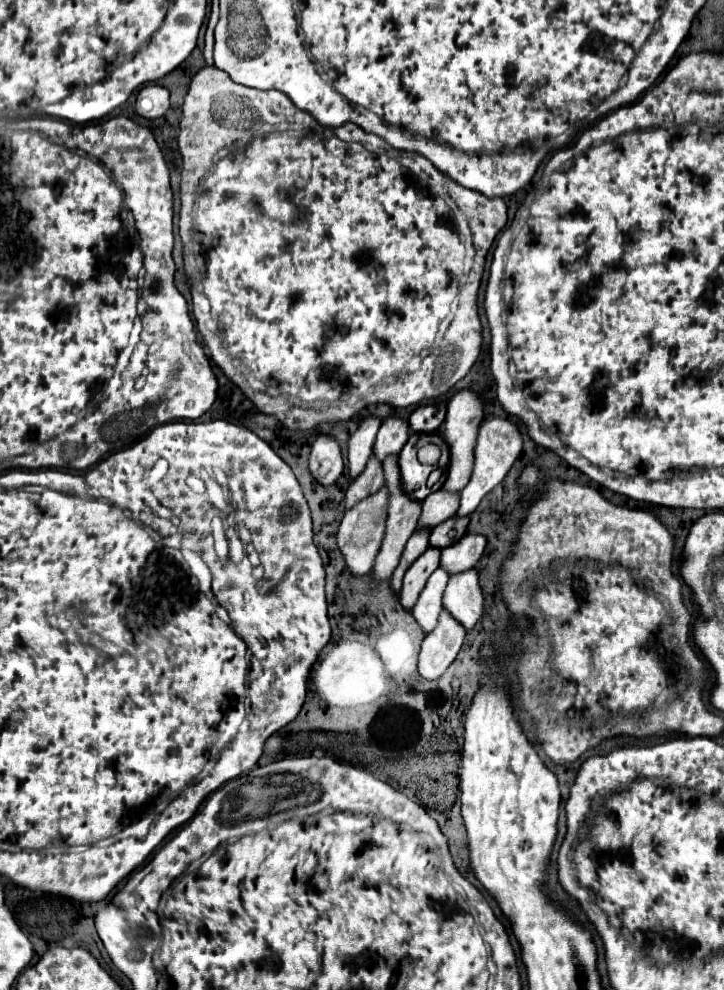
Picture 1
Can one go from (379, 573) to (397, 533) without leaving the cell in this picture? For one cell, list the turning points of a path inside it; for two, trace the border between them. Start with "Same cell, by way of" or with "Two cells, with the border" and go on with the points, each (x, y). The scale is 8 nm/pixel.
Same cell, by way of (391, 553)

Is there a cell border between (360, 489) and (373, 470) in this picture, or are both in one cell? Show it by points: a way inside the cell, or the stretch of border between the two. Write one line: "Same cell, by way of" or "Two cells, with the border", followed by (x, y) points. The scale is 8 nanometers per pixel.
Same cell, by way of (367, 480)

